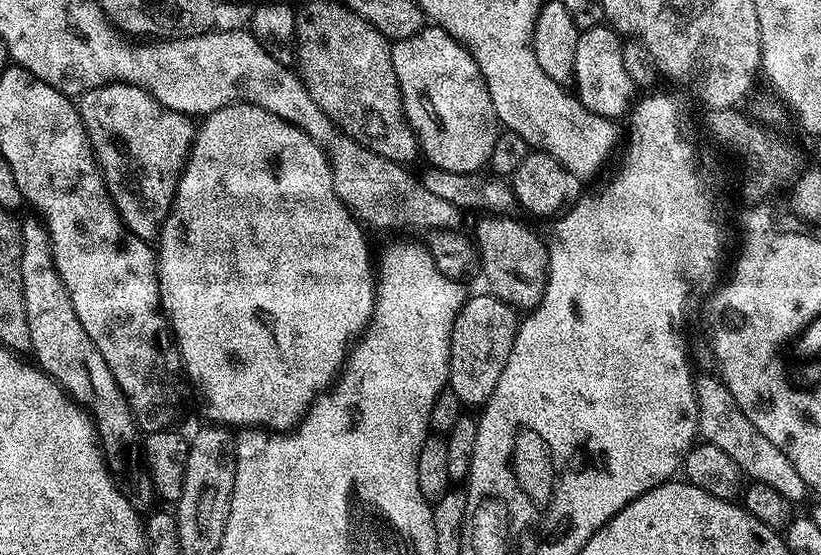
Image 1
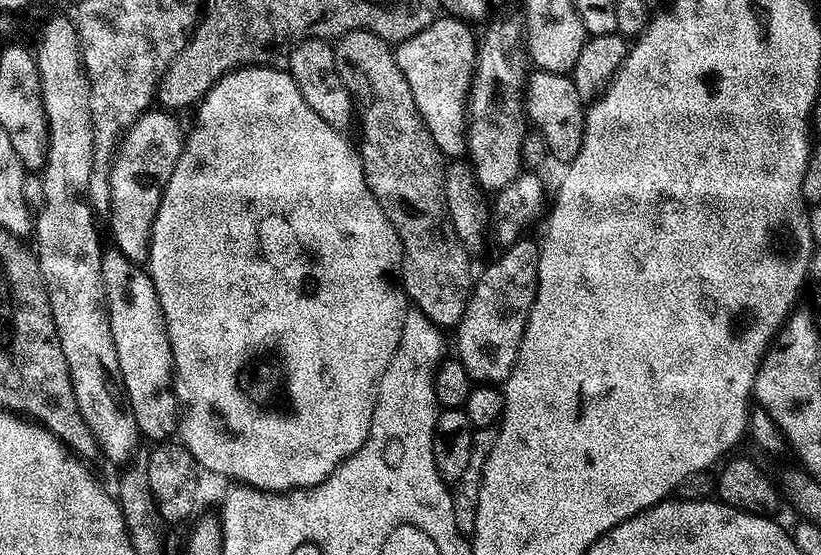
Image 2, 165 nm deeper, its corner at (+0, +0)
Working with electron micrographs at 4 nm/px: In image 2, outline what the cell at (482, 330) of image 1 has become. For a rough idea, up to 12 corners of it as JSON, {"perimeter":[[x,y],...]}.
{"perimeter":[[521,238],[481,276],[456,323],[477,385],[512,373],[538,282]]}

